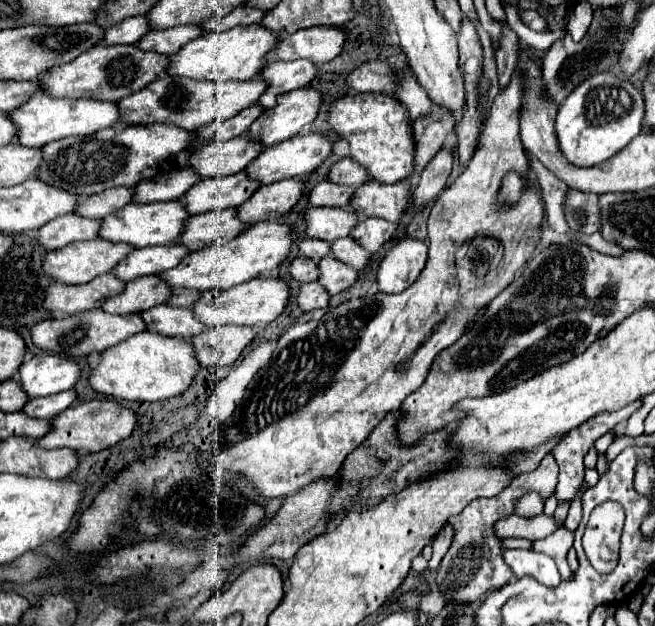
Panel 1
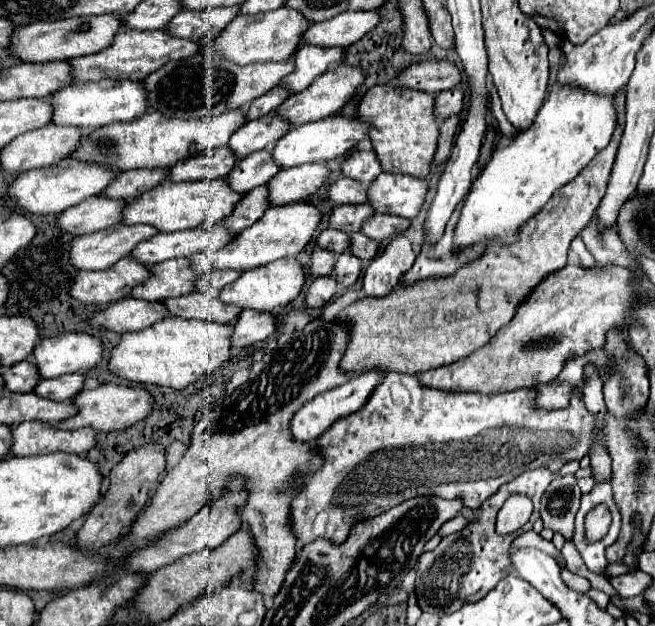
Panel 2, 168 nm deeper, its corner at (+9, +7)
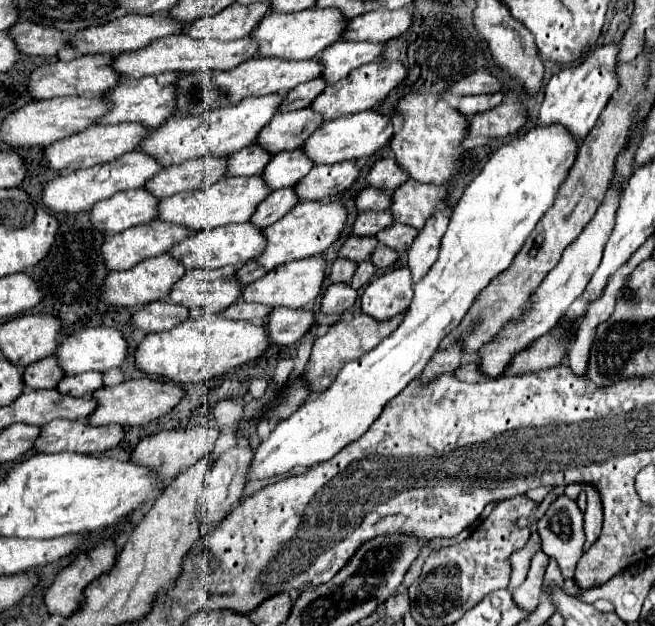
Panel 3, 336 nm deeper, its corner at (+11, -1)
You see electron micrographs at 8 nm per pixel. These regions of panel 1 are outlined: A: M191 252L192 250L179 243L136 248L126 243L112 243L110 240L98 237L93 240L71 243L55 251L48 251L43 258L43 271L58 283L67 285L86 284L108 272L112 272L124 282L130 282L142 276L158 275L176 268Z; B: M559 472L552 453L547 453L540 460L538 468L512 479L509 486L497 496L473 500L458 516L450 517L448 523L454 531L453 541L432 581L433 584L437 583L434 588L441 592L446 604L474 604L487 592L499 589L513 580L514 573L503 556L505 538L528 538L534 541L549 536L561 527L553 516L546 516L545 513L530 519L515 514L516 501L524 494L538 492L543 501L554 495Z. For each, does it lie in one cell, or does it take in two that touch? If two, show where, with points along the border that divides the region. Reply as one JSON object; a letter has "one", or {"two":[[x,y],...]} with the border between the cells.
{"A":{"two":[[136,248],[121,259],[111,269],[112,271]]},"B":{"two":[[514,514],[500,519],[493,527],[494,531],[504,538]]}}

